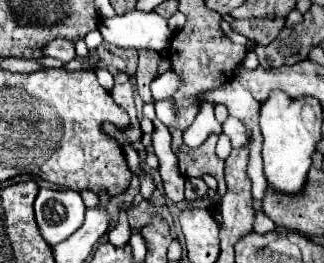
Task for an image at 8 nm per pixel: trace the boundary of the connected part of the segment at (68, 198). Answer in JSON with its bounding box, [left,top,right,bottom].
[35,188,85,246]

